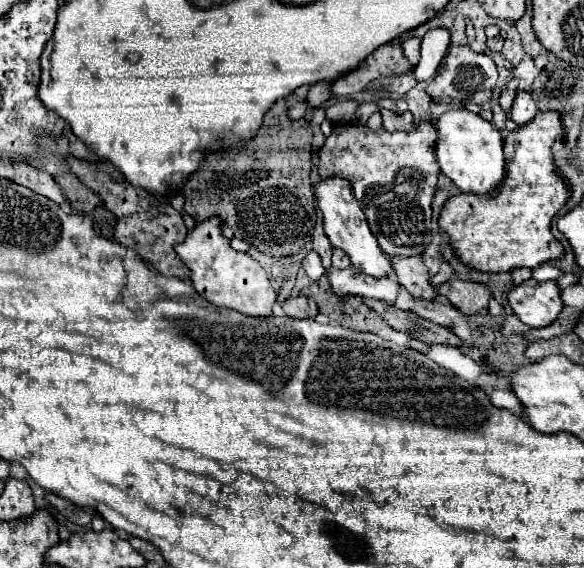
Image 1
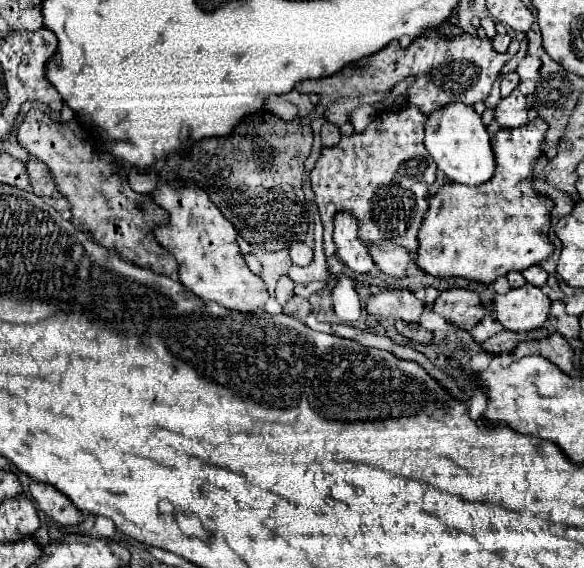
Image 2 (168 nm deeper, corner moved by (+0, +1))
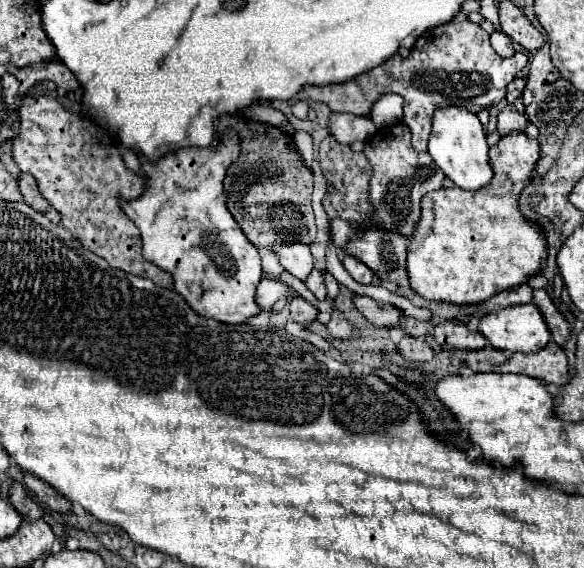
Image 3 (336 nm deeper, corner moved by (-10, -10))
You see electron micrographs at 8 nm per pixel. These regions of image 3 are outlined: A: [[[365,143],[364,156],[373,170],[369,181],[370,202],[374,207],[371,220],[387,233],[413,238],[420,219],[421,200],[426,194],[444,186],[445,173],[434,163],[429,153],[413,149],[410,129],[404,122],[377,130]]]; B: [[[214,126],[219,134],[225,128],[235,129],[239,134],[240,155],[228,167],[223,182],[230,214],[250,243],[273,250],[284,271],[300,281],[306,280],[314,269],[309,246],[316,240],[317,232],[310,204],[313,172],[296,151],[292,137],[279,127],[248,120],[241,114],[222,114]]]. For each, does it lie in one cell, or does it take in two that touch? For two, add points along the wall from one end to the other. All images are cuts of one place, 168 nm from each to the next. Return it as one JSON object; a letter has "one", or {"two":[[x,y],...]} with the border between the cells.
{"A":"one","B":{"two":[[308,246],[297,241],[278,243],[272,249]]}}

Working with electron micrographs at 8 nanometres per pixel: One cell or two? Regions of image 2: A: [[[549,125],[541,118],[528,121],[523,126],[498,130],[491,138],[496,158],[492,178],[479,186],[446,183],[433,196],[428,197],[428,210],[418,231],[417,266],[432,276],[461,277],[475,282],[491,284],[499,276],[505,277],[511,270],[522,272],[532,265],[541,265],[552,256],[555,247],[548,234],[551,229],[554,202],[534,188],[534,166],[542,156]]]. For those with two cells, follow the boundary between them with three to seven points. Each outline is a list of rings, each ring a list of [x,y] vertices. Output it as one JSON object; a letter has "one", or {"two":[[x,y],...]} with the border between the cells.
{"A":"one"}

